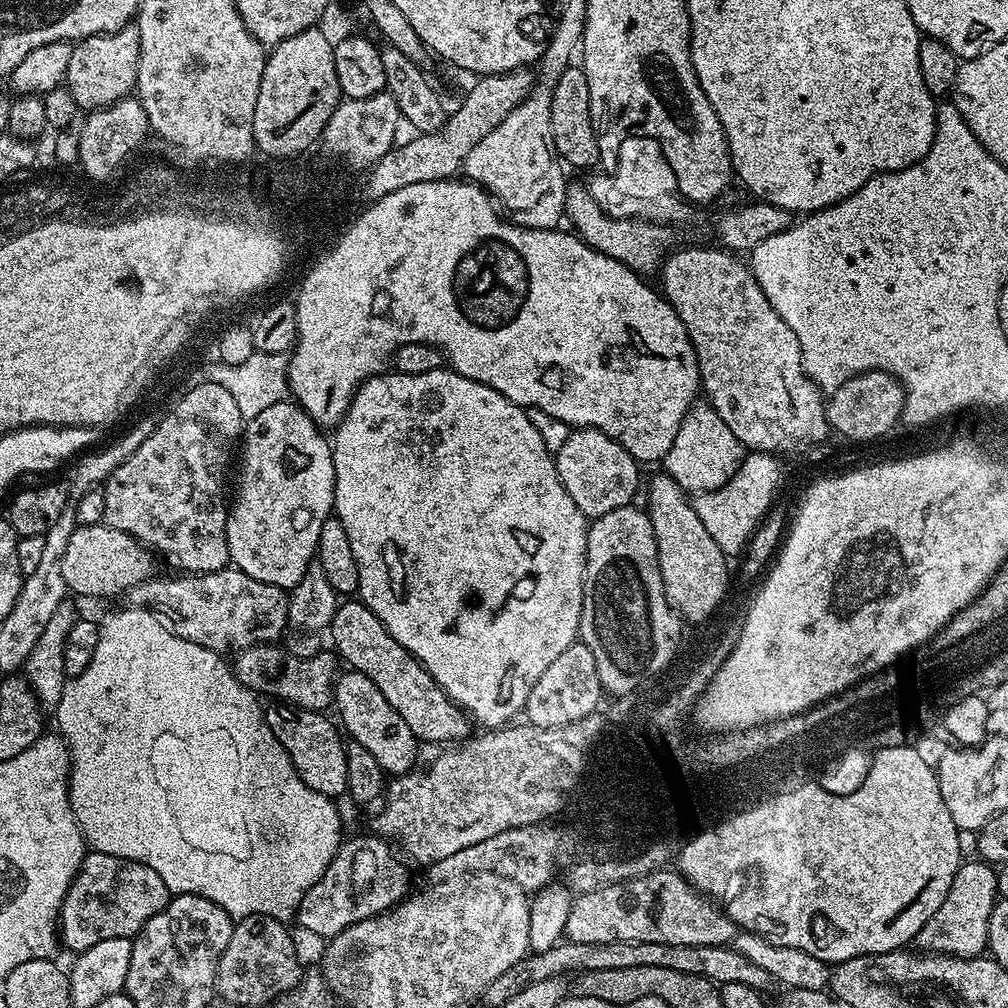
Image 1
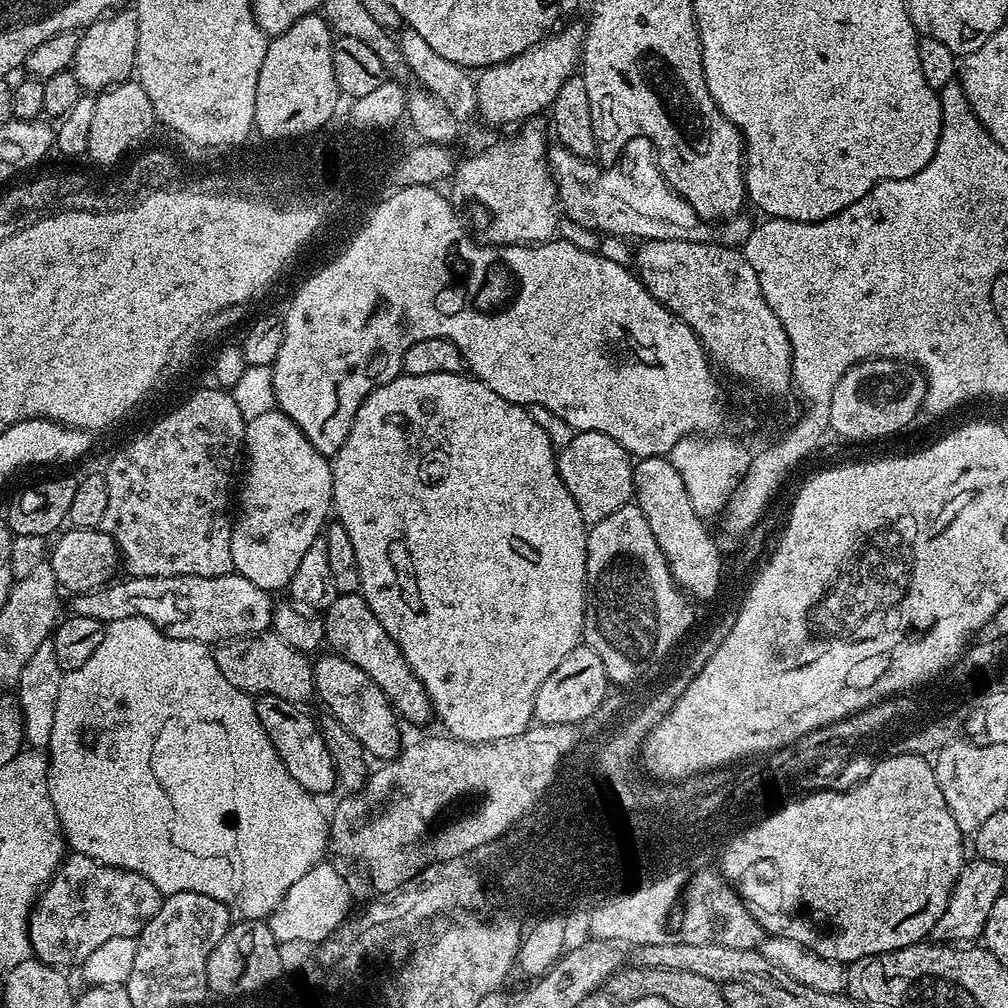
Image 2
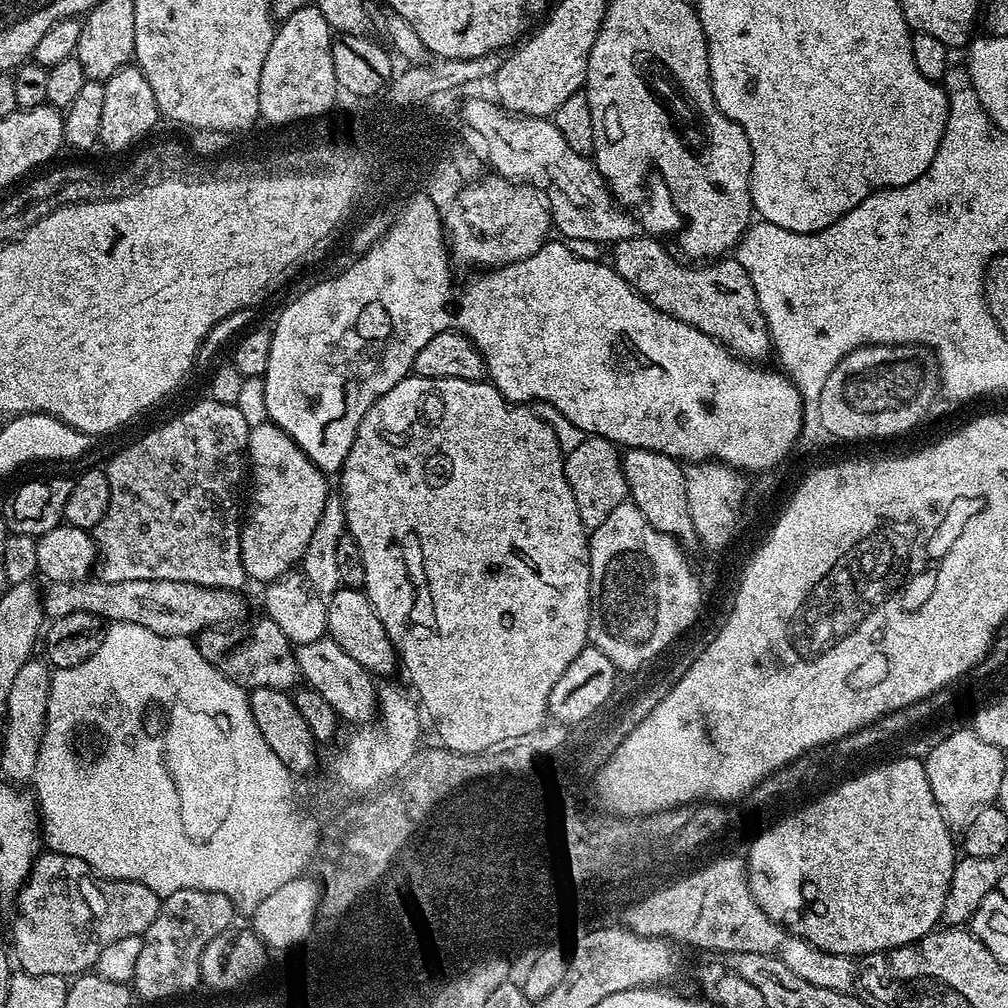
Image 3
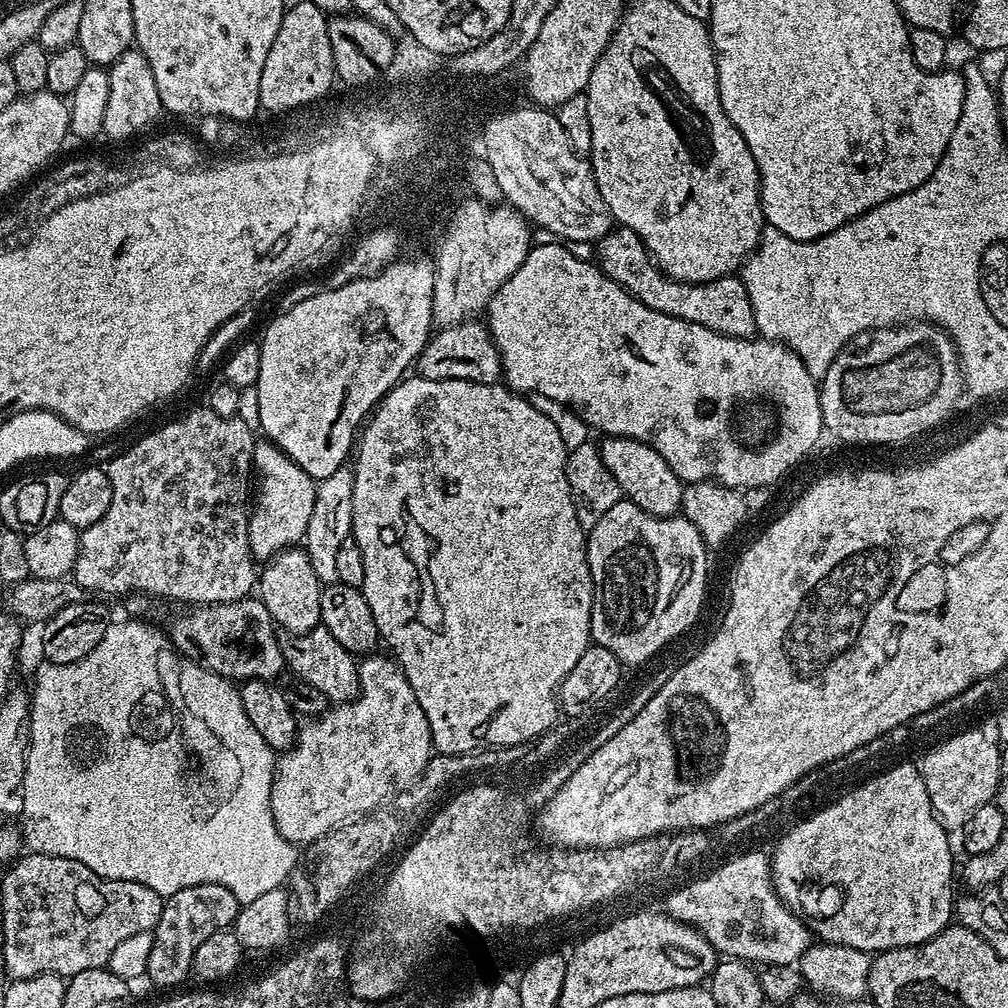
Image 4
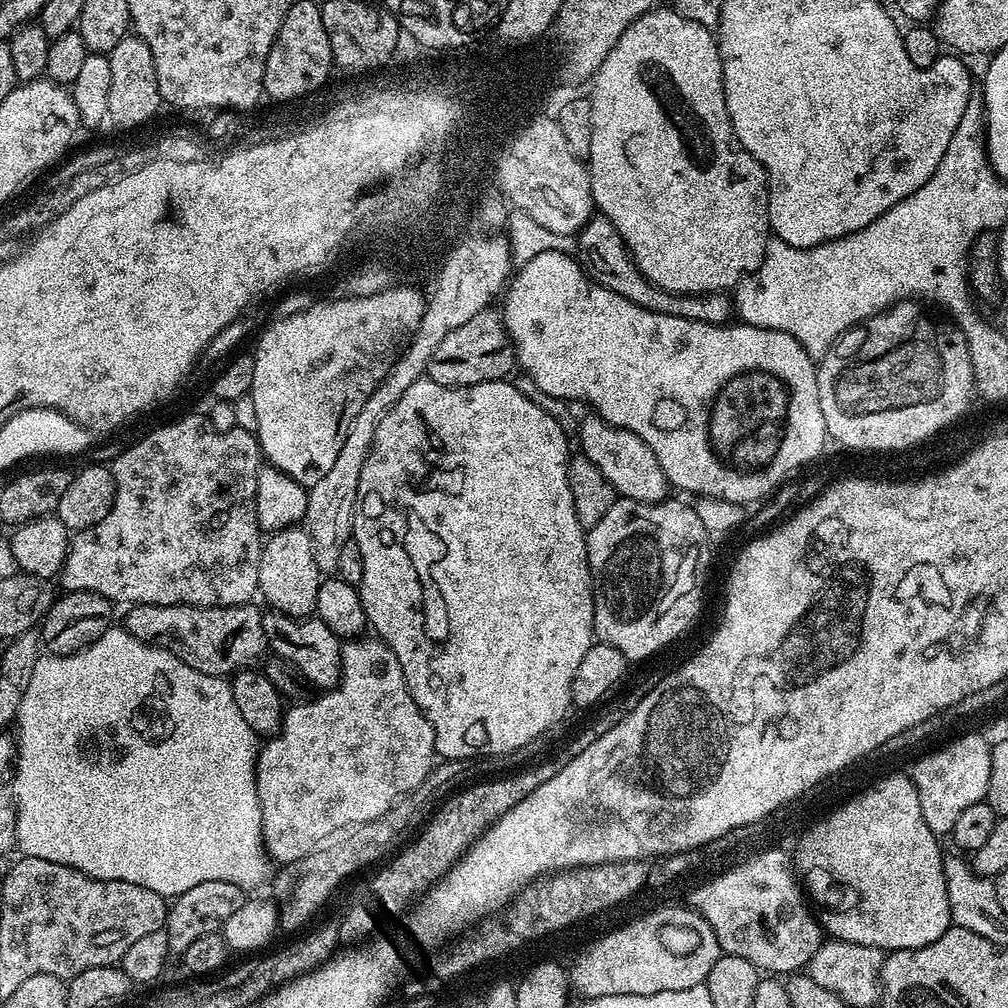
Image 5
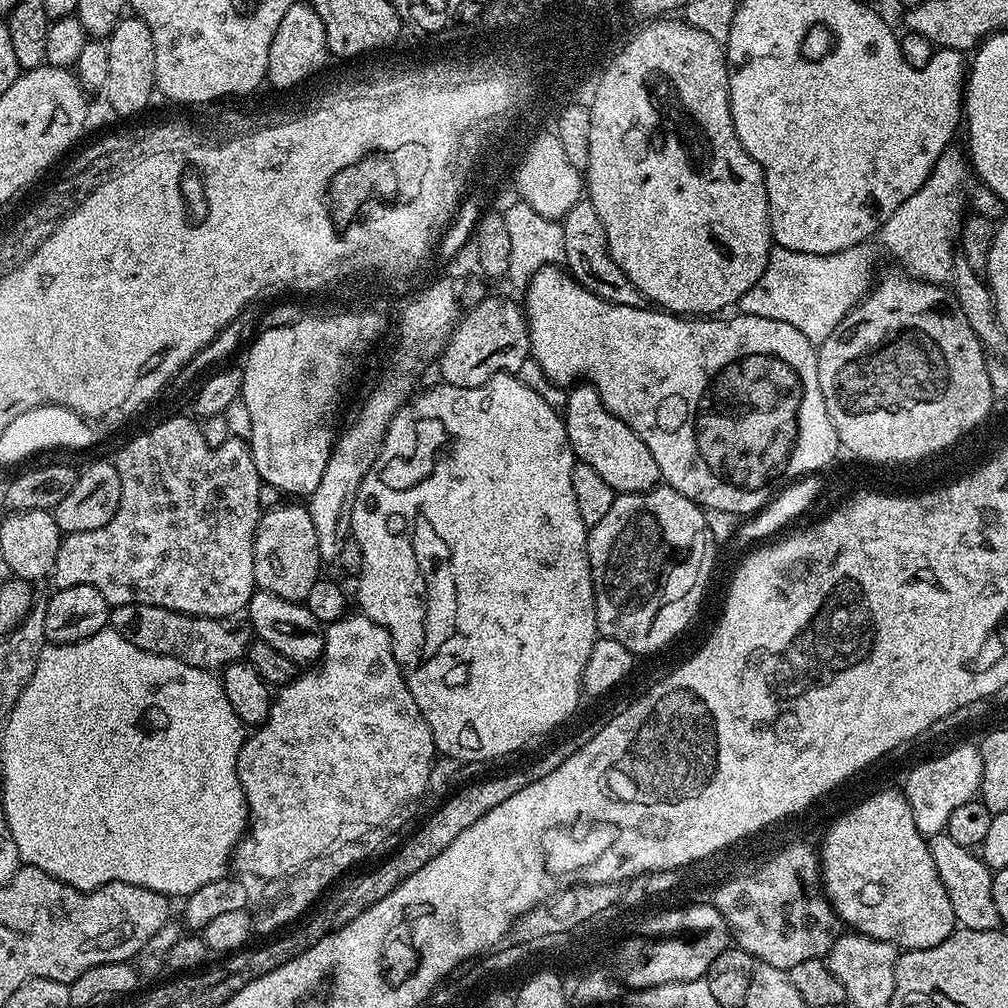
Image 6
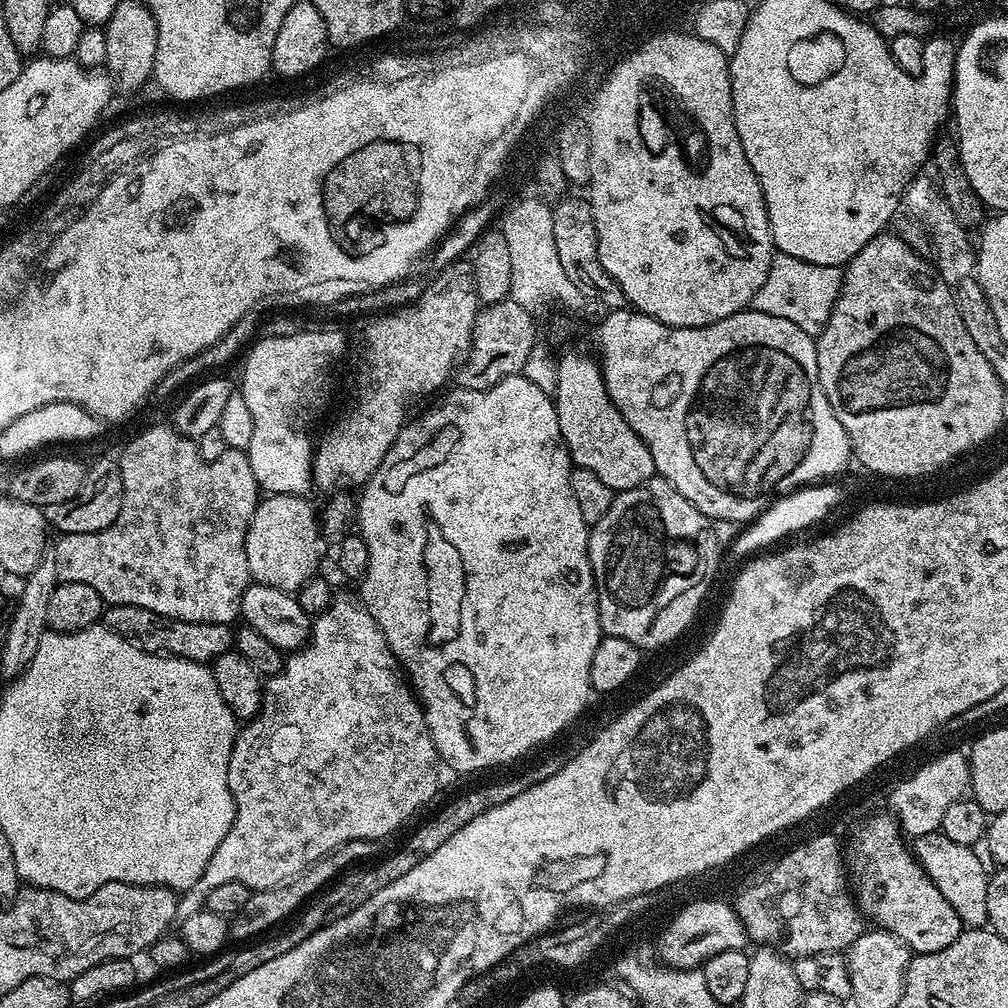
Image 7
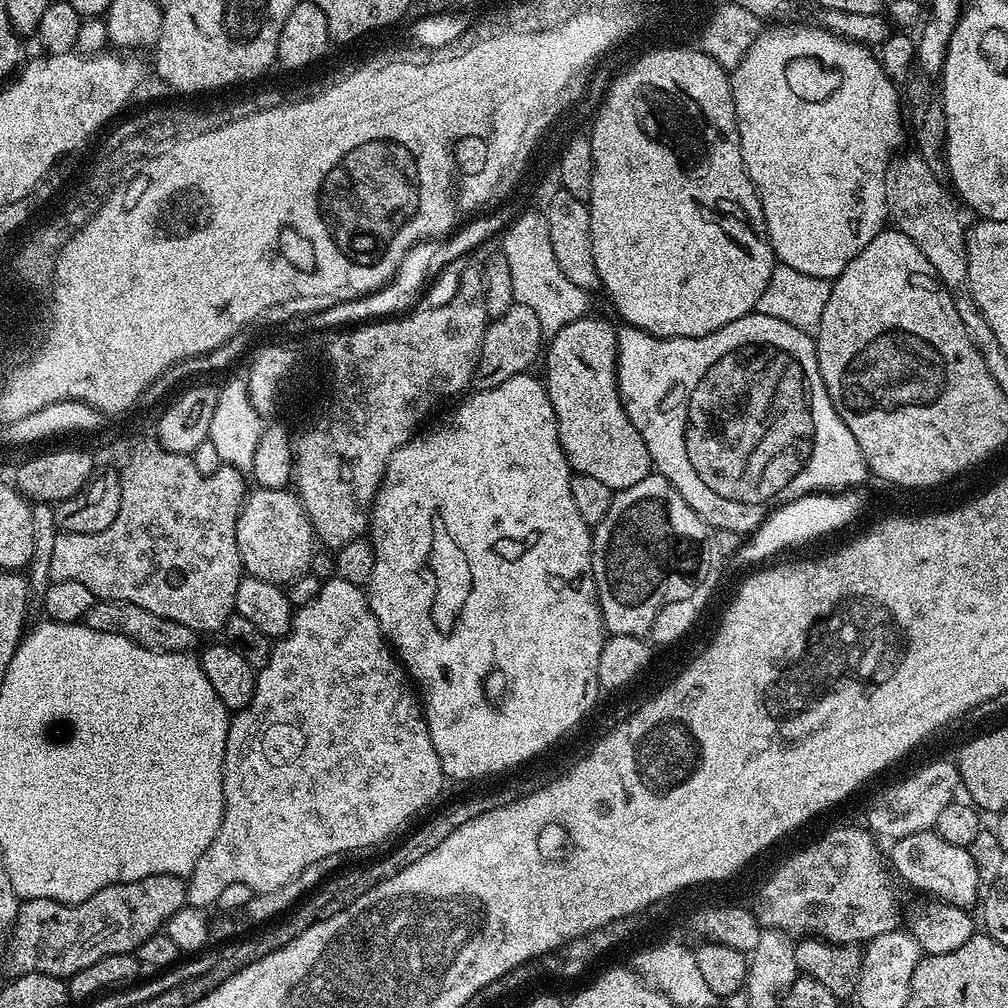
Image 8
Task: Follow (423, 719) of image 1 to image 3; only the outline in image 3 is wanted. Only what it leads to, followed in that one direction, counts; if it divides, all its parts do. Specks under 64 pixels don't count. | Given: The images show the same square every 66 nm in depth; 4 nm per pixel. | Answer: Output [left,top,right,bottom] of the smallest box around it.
[326,588,398,678]

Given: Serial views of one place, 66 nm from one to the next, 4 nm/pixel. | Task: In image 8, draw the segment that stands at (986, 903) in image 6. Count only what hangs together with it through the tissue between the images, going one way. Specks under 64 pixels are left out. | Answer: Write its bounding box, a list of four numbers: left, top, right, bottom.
[890,830,982,909]

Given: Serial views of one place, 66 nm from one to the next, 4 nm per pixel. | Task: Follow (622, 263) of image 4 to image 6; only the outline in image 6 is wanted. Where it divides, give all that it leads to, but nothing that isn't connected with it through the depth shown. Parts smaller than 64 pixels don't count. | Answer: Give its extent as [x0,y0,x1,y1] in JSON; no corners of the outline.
[562,198,645,307]

